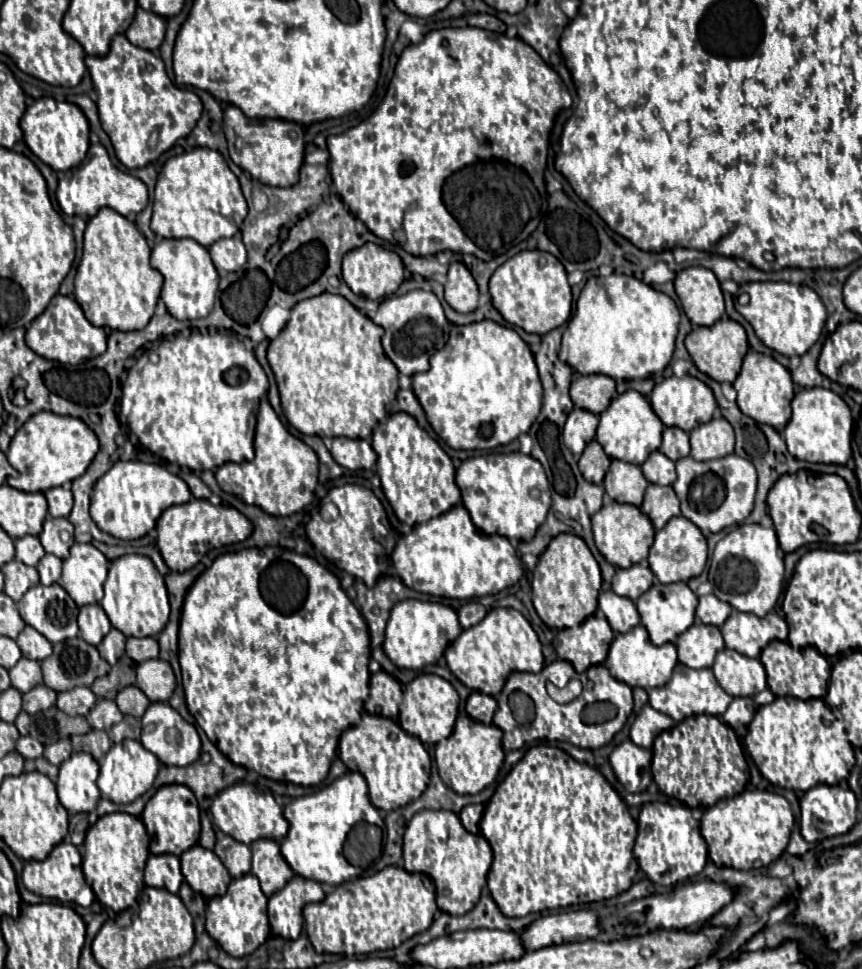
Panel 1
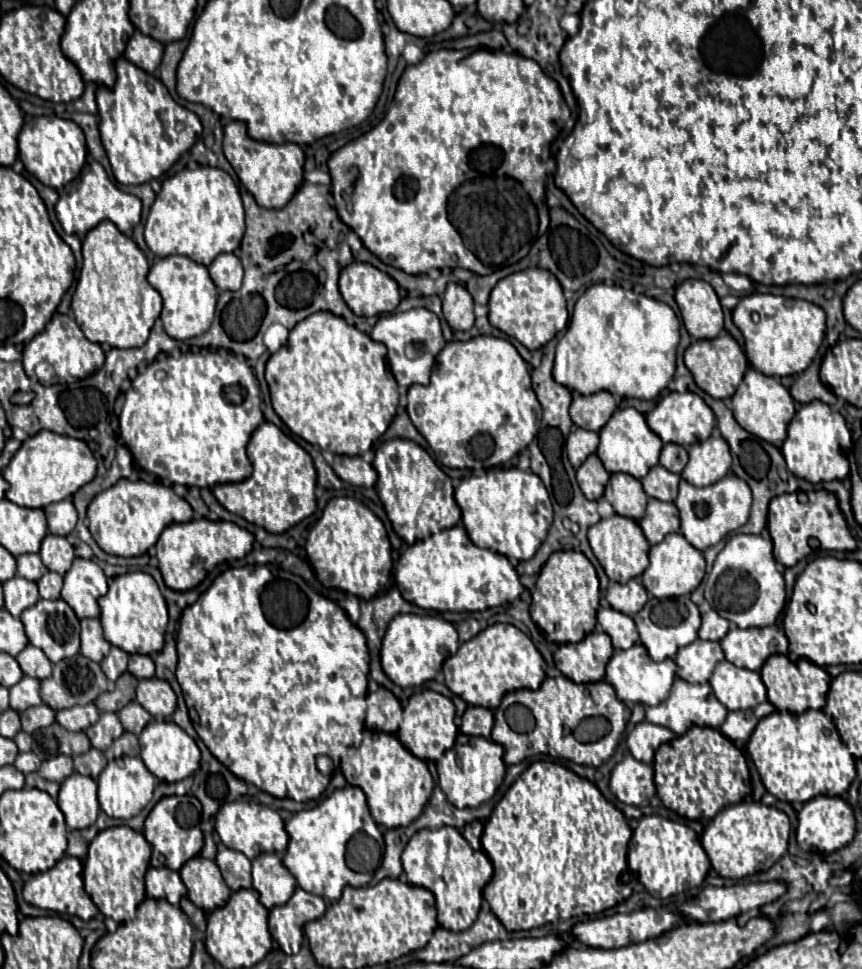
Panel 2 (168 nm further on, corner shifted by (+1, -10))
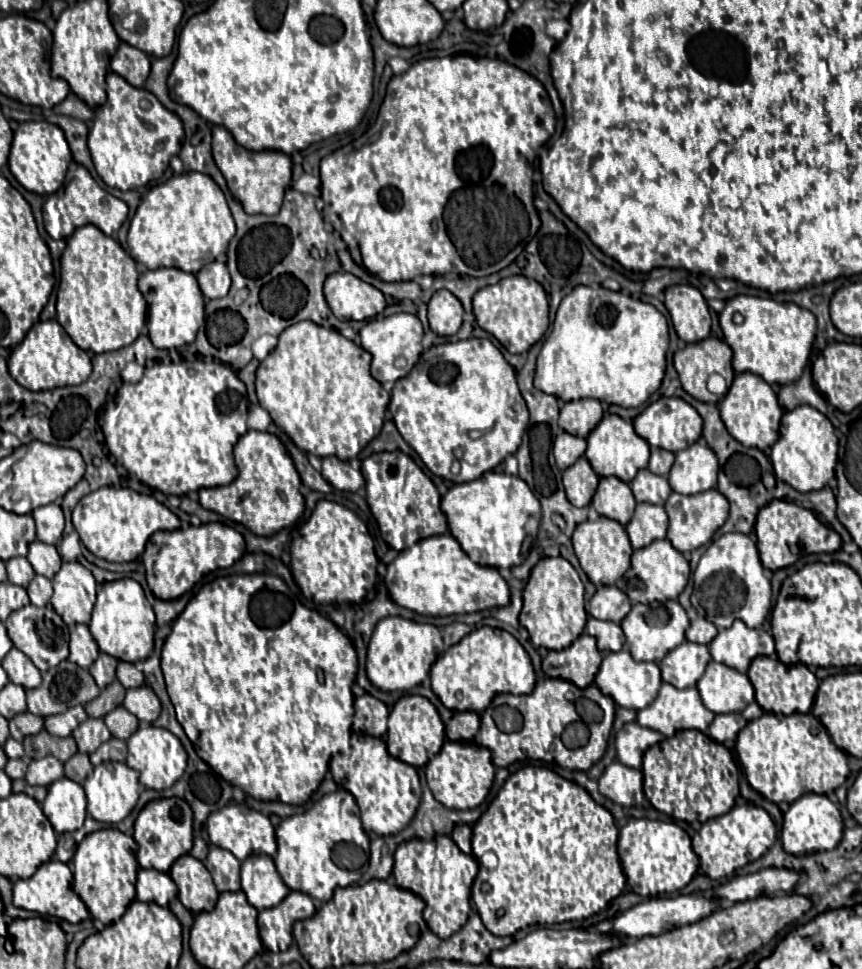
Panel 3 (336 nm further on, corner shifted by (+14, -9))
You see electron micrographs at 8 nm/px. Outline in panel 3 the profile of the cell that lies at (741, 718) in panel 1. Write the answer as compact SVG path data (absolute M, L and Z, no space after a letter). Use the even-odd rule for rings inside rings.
M718 714L708 728L708 736L714 738L716 742L720 742L720 744L732 748L738 732L744 726L746 726L746 720L740 714Z

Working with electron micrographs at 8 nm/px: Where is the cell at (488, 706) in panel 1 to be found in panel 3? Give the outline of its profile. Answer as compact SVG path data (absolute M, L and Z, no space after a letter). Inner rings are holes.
M454 712L450 724L446 726L446 736L450 740L472 742L480 728L480 716L476 712Z

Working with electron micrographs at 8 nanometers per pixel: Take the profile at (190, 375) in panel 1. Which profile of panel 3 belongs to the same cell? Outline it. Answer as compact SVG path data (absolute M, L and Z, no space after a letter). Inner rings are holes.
M152 360L144 366L144 376L140 382L124 382L116 390L116 394L108 396L102 432L106 438L107 450L120 460L120 464L128 470L130 476L164 494L182 496L200 488L230 484L238 476L232 448L238 442L238 438L248 432L246 418L246 386L230 366L218 360Z

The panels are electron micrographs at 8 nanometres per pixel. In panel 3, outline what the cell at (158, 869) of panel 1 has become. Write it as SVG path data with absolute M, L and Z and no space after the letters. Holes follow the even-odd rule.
M138 870L136 898L142 902L156 902L158 906L168 906L168 902L178 894L174 880L158 870Z

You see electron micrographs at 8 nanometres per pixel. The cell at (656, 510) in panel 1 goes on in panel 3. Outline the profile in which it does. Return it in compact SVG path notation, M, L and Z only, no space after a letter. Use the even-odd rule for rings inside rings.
M638 504L632 520L626 524L626 532L634 550L644 548L646 544L664 538L668 528L668 516L664 506L658 504Z

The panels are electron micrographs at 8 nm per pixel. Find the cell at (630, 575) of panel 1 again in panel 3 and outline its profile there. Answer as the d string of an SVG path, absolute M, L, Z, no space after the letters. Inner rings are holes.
M600 586L590 598L590 614L598 620L620 622L630 612L628 596L616 586Z

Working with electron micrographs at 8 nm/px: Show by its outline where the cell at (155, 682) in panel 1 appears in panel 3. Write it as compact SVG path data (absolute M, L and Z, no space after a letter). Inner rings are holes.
M138 686L138 688L126 690L124 708L144 722L154 722L162 710L160 700L150 686Z

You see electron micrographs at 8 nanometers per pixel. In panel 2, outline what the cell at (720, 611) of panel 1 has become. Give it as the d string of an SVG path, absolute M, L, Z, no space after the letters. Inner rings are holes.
M707 611L703 615L703 623L699 629L699 637L701 639L709 639L709 641L721 641L729 631L729 621L719 617L719 613L715 611Z

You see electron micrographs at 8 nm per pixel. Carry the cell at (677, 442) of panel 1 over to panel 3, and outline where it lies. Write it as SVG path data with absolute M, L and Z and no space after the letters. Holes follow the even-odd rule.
M652 448L652 456L650 456L650 462L648 462L650 472L660 474L660 476L668 476L672 464L674 464L674 454L672 452L662 450L662 448Z

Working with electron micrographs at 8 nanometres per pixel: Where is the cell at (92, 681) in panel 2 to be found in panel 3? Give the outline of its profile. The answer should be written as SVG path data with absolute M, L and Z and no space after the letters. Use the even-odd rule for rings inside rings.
M64 660L56 668L50 668L48 672L42 674L42 684L38 688L26 690L28 712L46 718L46 716L52 716L52 714L58 714L58 712L66 712L66 708L86 704L86 702L94 700L94 696L98 696L98 694L100 694L100 688L94 682L92 674L86 668L78 668L78 664Z

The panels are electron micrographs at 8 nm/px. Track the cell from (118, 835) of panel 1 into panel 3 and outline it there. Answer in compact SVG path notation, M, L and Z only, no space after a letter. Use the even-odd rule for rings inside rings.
M116 828L92 832L77 846L76 854L72 858L74 892L88 906L90 914L102 924L116 922L136 896L134 892L136 872L138 872L136 850L138 844L134 842L134 838Z

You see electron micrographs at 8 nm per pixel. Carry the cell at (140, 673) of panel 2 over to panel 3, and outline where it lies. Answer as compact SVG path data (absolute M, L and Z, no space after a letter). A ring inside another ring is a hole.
M118 662L116 676L124 688L136 688L144 684L144 674L132 662Z

